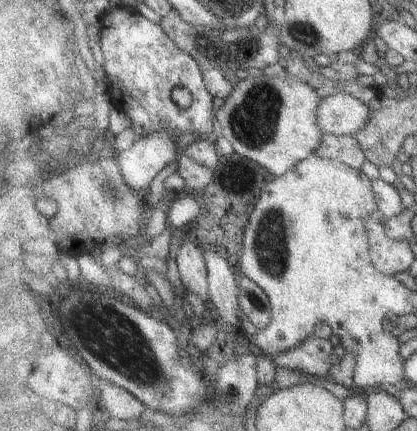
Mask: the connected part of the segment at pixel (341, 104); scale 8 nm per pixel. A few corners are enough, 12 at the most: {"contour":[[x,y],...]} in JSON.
{"contour":[[351,93],[324,97],[318,110],[324,134],[351,135],[372,115]]}

